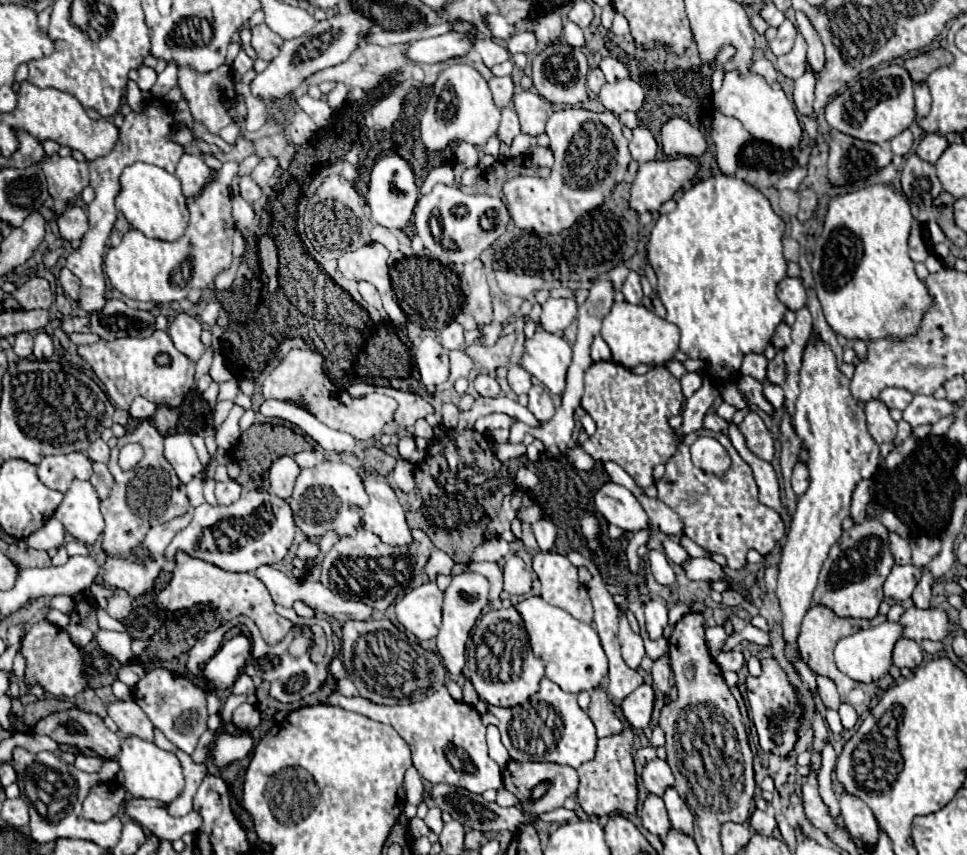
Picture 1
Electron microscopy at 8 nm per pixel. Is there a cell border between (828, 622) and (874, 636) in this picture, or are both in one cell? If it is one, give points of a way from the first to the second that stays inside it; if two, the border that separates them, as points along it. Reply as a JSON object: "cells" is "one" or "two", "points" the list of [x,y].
{"cells":"two","points":[[837,666],[834,650],[837,643],[843,637],[848,637],[850,634],[856,633],[861,629],[880,625],[886,620]]}

